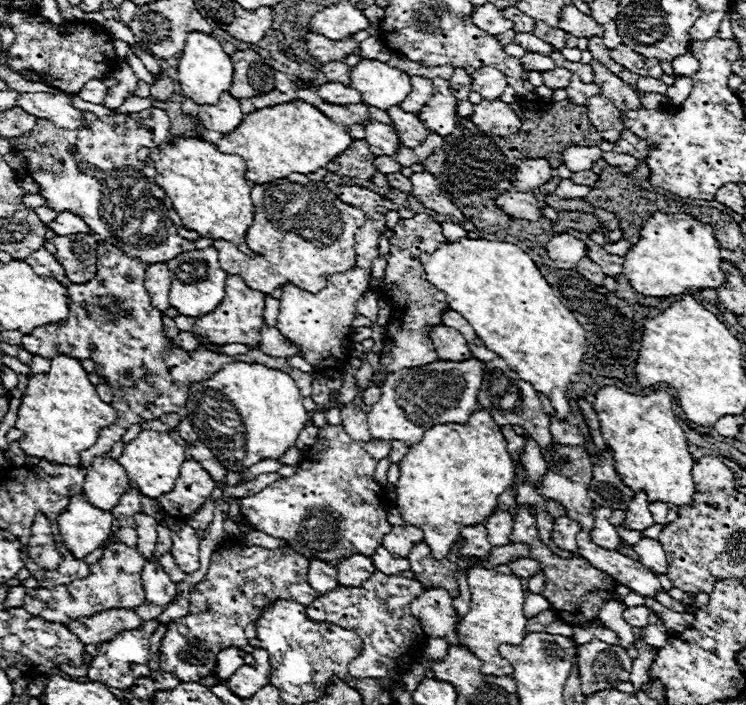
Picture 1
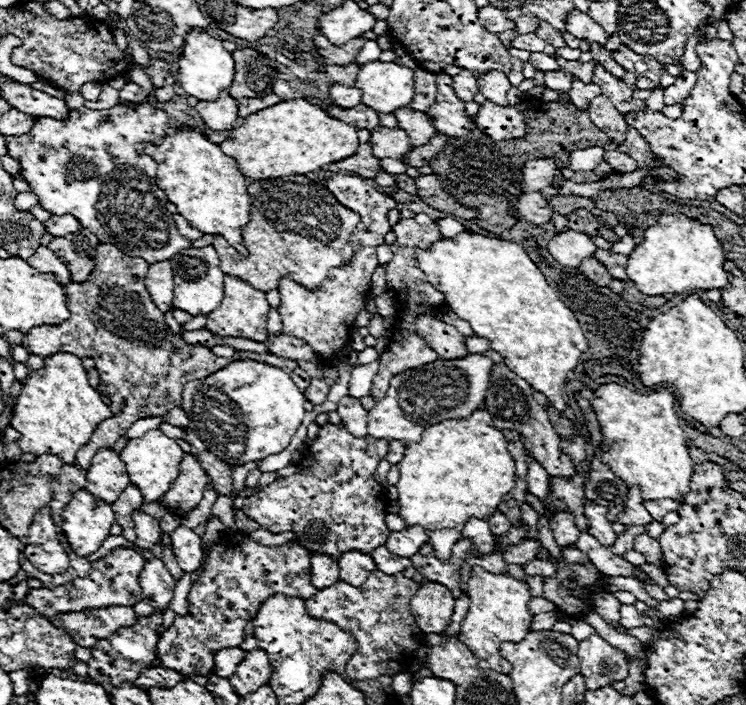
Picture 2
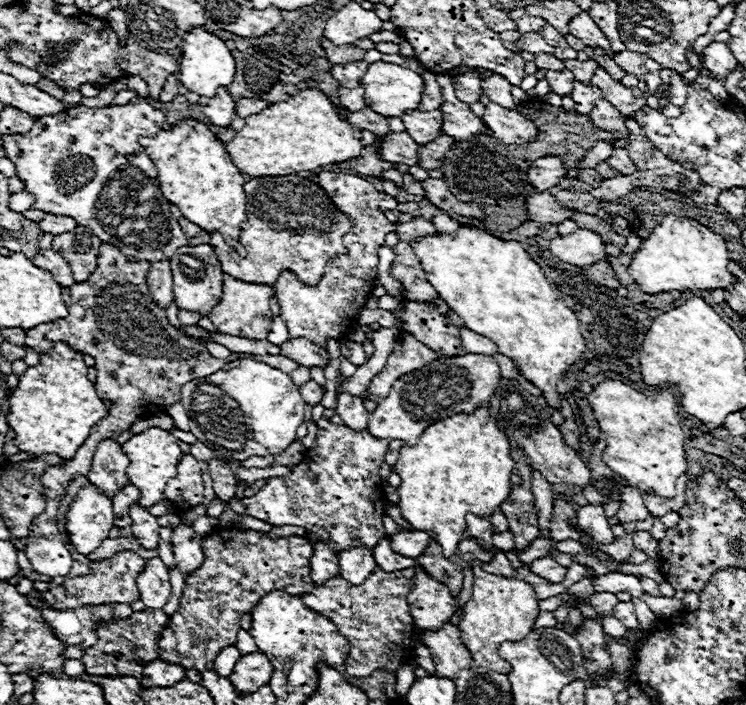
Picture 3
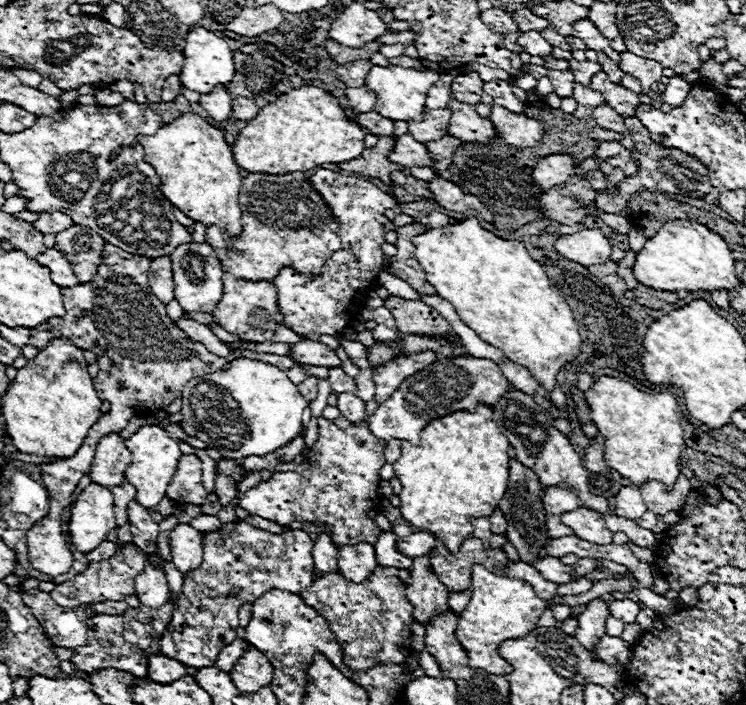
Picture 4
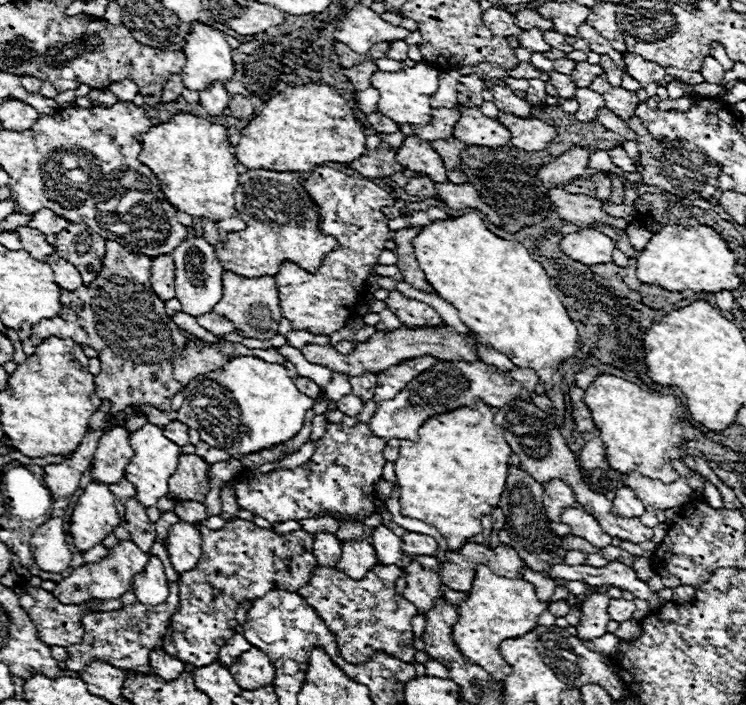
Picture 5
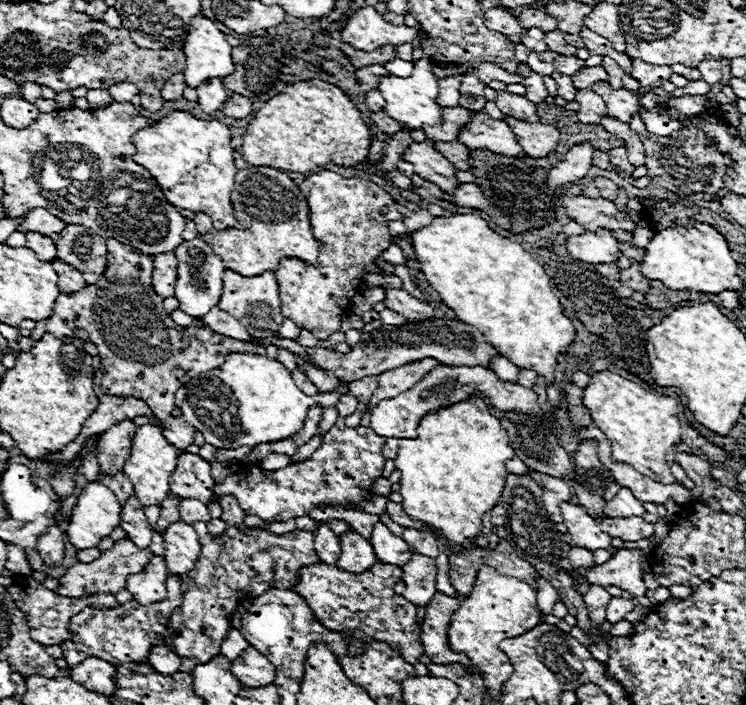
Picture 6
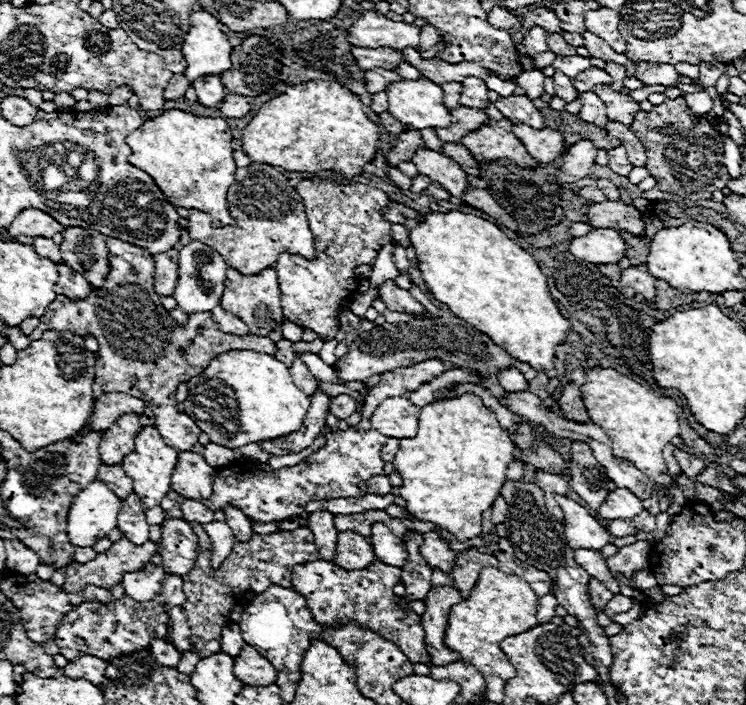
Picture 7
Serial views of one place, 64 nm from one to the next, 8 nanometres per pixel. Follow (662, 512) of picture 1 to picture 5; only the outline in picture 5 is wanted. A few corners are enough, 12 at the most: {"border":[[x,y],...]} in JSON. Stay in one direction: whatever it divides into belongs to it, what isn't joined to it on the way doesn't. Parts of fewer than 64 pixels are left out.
{"border":[[638,472],[620,474],[654,510],[684,506],[694,496],[684,478],[672,484]]}

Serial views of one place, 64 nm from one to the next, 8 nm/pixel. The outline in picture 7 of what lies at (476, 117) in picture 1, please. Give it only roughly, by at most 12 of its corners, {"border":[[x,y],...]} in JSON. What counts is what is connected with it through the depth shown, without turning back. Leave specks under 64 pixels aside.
{"border":[[516,124],[528,154],[542,164],[566,152],[564,138],[552,128]]}

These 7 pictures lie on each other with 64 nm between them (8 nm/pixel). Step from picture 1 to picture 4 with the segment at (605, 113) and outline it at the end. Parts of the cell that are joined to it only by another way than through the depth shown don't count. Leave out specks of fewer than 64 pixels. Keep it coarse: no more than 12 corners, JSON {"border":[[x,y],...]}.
{"border":[[606,102],[592,112],[598,126],[620,132],[624,138],[630,132],[624,118]]}

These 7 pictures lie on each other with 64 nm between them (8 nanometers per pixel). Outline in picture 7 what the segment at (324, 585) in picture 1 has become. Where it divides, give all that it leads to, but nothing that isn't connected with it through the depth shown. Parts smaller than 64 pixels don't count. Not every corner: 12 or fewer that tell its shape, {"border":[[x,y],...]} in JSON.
{"border":[[308,514],[308,530],[316,536],[322,560],[332,562],[338,542],[334,514]]}

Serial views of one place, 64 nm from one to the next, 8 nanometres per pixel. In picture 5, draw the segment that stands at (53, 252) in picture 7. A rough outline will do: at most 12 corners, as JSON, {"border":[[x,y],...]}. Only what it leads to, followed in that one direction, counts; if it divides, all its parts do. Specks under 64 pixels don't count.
{"border":[[28,226],[16,230],[22,246],[44,260],[54,252],[54,246],[46,242],[46,236]]}

